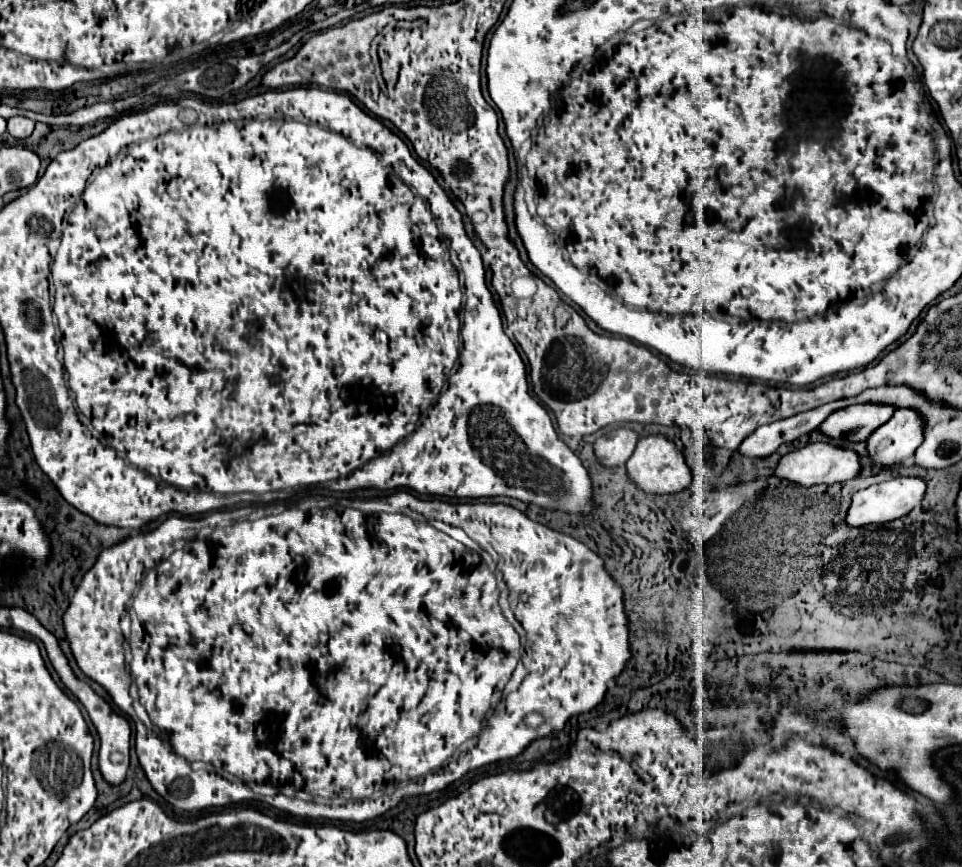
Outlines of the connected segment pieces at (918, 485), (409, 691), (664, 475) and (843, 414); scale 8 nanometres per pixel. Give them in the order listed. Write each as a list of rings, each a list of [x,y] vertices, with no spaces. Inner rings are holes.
[[[894,477],[890,481],[872,485],[868,489],[858,491],[852,497],[852,505],[848,509],[846,523],[850,527],[862,527],[862,525],[870,525],[870,523],[888,523],[888,521],[900,519],[900,517],[908,515],[918,503],[922,503],[924,493],[926,493],[926,481],[920,477]]]
[[[396,491],[396,492],[395,492],[395,493],[393,493],[393,494],[391,494],[391,495],[390,495],[390,499],[388,499],[388,503],[390,503],[390,505],[392,505],[392,509],[403,509],[403,510],[401,510],[401,512],[399,512],[399,513],[382,513],[382,511],[360,511],[360,509],[358,509],[358,501],[346,501],[346,499],[326,499],[326,501],[324,501],[324,503],[322,503],[322,505],[320,505],[320,507],[314,507],[314,509],[310,509],[310,511],[304,511],[304,509],[298,509],[298,507],[290,507],[290,509],[286,509],[286,511],[284,511],[284,513],[280,513],[280,515],[276,515],[276,511],[279,511],[279,510],[283,510],[283,506],[282,506],[282,505],[281,505],[281,504],[280,504],[280,503],[271,503],[271,504],[266,504],[266,505],[258,505],[258,506],[255,506],[255,508],[256,508],[256,516],[260,516],[260,519],[256,519],[256,521],[246,521],[246,523],[244,523],[244,521],[236,521],[236,523],[232,523],[232,525],[230,525],[230,527],[226,527],[226,529],[214,529],[214,535],[218,535],[218,531],[230,531],[230,535],[226,535],[226,539],[222,539],[222,547],[214,547],[214,539],[206,539],[206,541],[198,541],[198,539],[194,539],[194,537],[196,537],[196,535],[198,535],[198,531],[200,531],[200,529],[202,529],[202,527],[206,527],[206,525],[208,525],[208,527],[210,527],[210,523],[214,523],[214,521],[216,521],[216,523],[218,523],[218,521],[220,521],[220,525],[222,525],[222,521],[224,521],[224,513],[220,513],[220,515],[214,515],[214,519],[212,519],[212,515],[210,515],[210,517],[208,517],[208,519],[190,519],[190,517],[178,517],[178,515],[168,515],[168,519],[166,519],[166,521],[164,521],[164,523],[162,523],[162,525],[160,525],[160,527],[158,527],[158,529],[156,529],[156,531],[146,531],[146,533],[142,533],[142,535],[134,535],[134,537],[130,537],[130,539],[126,539],[126,541],[124,541],[124,543],[120,543],[120,545],[114,545],[114,547],[110,547],[110,549],[104,549],[104,551],[102,551],[102,553],[100,553],[100,557],[98,557],[98,561],[96,561],[96,565],[94,565],[94,567],[92,567],[92,569],[90,569],[90,571],[88,571],[88,573],[86,573],[86,575],[84,575],[84,579],[82,579],[82,583],[80,583],[80,587],[78,587],[78,589],[76,589],[76,593],[74,593],[74,597],[72,597],[72,599],[70,599],[70,607],[68,607],[68,609],[66,609],[66,613],[64,613],[64,629],[66,629],[66,635],[68,635],[68,641],[70,641],[70,647],[72,647],[72,653],[74,653],[74,657],[76,657],[76,661],[78,661],[78,667],[80,667],[80,669],[82,669],[82,671],[84,671],[84,675],[86,675],[86,677],[90,677],[90,679],[94,679],[94,681],[98,681],[98,683],[100,683],[100,685],[102,685],[102,687],[104,687],[104,689],[106,689],[106,691],[108,691],[108,693],[110,693],[110,695],[112,695],[112,699],[114,699],[114,703],[116,703],[116,705],[118,705],[118,707],[120,707],[120,709],[122,709],[122,711],[124,711],[124,714],[126,714],[126,715],[127,715],[127,716],[128,716],[128,717],[131,717],[131,719],[133,719],[133,720],[134,720],[134,722],[135,722],[135,724],[136,724],[136,726],[137,726],[137,728],[136,728],[136,731],[137,731],[137,732],[136,732],[136,741],[135,741],[135,751],[136,751],[136,753],[138,753],[138,761],[140,761],[140,765],[142,765],[142,769],[144,769],[144,773],[146,773],[146,777],[148,777],[148,779],[150,779],[150,783],[152,783],[152,787],[154,787],[154,789],[156,789],[156,791],[158,791],[158,793],[160,793],[160,795],[162,795],[162,797],[164,797],[164,799],[166,799],[166,801],[168,801],[168,803],[170,803],[170,805],[174,805],[174,807],[178,807],[178,809],[182,809],[182,811],[192,811],[192,809],[206,809],[206,807],[220,807],[220,805],[230,805],[230,803],[240,803],[240,801],[250,801],[250,799],[258,799],[258,801],[260,801],[260,802],[264,802],[264,801],[266,801],[266,803],[270,803],[270,805],[272,805],[272,807],[276,807],[276,809],[280,809],[280,811],[286,811],[286,813],[290,813],[290,815],[300,815],[300,817],[324,817],[324,819],[342,819],[342,821],[350,821],[350,819],[352,819],[352,821],[364,821],[364,819],[370,819],[370,817],[376,817],[376,815],[382,815],[382,813],[386,813],[386,811],[388,811],[388,809],[392,809],[392,807],[394,807],[394,805],[396,805],[396,803],[398,803],[398,801],[400,801],[400,799],[404,799],[404,797],[406,797],[406,795],[418,795],[418,793],[432,793],[432,791],[440,791],[440,789],[444,789],[444,787],[446,787],[446,785],[448,785],[448,783],[452,783],[452,781],[456,781],[456,779],[460,779],[460,777],[462,777],[462,775],[464,775],[464,773],[466,773],[466,771],[470,771],[470,769],[476,769],[476,767],[480,767],[480,765],[488,765],[488,763],[492,763],[492,761],[504,761],[504,759],[512,759],[512,757],[516,757],[516,755],[518,755],[518,753],[522,753],[522,749],[524,749],[524,747],[526,747],[526,745],[528,745],[528,743],[532,743],[532,741],[534,741],[534,739],[540,739],[540,737],[546,737],[546,735],[550,735],[550,733],[552,733],[552,731],[554,731],[554,729],[562,729],[562,727],[564,727],[564,723],[566,723],[566,721],[568,721],[568,719],[570,719],[570,717],[572,717],[572,715],[578,715],[578,713],[586,713],[586,711],[590,711],[590,709],[592,709],[592,707],[596,707],[596,705],[598,705],[598,703],[600,703],[600,701],[602,701],[602,699],[604,699],[604,693],[606,693],[606,683],[608,683],[608,681],[610,681],[610,679],[614,679],[614,677],[616,677],[616,675],[620,675],[620,671],[622,671],[622,669],[624,669],[624,665],[626,665],[626,661],[628,661],[628,659],[630,659],[630,649],[628,649],[628,627],[626,627],[626,615],[624,615],[624,603],[622,603],[622,589],[620,589],[620,585],[618,585],[618,583],[616,583],[616,581],[614,581],[614,579],[612,579],[612,577],[610,577],[610,575],[608,575],[608,573],[606,573],[606,569],[604,569],[604,561],[602,561],[602,559],[600,559],[600,557],[598,557],[598,555],[596,555],[596,553],[594,553],[594,551],[590,551],[590,549],[588,549],[588,547],[586,547],[586,545],[584,545],[584,543],[580,543],[580,541],[576,541],[576,539],[574,539],[574,537],[570,537],[570,535],[562,535],[562,533],[558,533],[558,531],[552,531],[552,529],[548,529],[548,527],[544,527],[544,525],[540,525],[540,523],[536,523],[536,521],[530,521],[530,519],[528,519],[528,517],[526,517],[526,515],[522,515],[522,513],[520,513],[520,511],[518,511],[518,509],[514,509],[514,507],[510,507],[510,505],[484,505],[484,503],[476,503],[476,505],[468,505],[468,503],[460,503],[460,505],[450,505],[450,503],[444,503],[444,501],[423,501],[423,500],[421,500],[421,499],[418,499],[418,498],[417,498],[417,497],[415,497],[415,496],[413,496],[413,495],[411,495],[411,494],[409,494],[409,493],[407,493],[407,492],[403,492],[403,491]],[[405,507],[407,507],[407,508],[408,508],[408,509],[410,509],[410,510],[411,510],[411,511],[413,511],[413,512],[415,512],[415,513],[417,513],[417,512],[416,512],[416,511],[420,511],[420,513],[422,513],[422,515],[424,515],[424,517],[426,517],[426,519],[428,519],[428,521],[430,521],[430,522],[428,522],[428,521],[427,521],[427,520],[426,520],[426,519],[425,519],[425,518],[424,518],[424,517],[423,517],[423,516],[422,516],[422,515],[421,515],[421,514],[419,514],[419,515],[420,515],[420,516],[421,516],[421,517],[422,517],[422,518],[423,518],[423,519],[422,519],[422,520],[421,520],[421,521],[414,521],[414,519],[410,519],[410,517],[408,517],[408,515],[406,515],[406,512],[404,512],[404,511],[406,511],[406,510],[405,510],[405,509],[404,509],[404,508],[405,508]],[[434,519],[438,519],[438,521],[442,521],[442,523],[448,523],[448,525],[456,525],[456,527],[462,527],[462,529],[464,529],[464,531],[466,531],[466,535],[468,535],[468,537],[470,537],[470,539],[474,539],[474,542],[475,542],[475,541],[476,541],[476,544],[477,544],[477,543],[478,543],[478,544],[477,544],[477,545],[480,545],[480,549],[484,549],[484,551],[486,551],[486,553],[490,553],[490,555],[494,555],[494,559],[496,559],[496,563],[498,563],[498,569],[500,569],[500,571],[502,571],[502,573],[501,573],[501,572],[499,572],[499,571],[497,571],[497,570],[496,570],[496,564],[495,564],[495,563],[494,563],[494,561],[490,561],[490,560],[488,560],[488,559],[490,559],[490,558],[487,558],[487,556],[490,556],[490,555],[488,555],[488,554],[487,554],[487,555],[486,555],[486,553],[485,553],[485,554],[483,554],[483,553],[482,553],[482,554],[481,554],[481,556],[482,556],[482,557],[480,557],[480,555],[478,555],[478,553],[474,553],[474,551],[470,551],[470,549],[466,549],[466,547],[464,547],[464,545],[458,545],[458,541],[454,541],[454,539],[452,539],[452,537],[448,537],[448,535],[444,535],[444,533],[440,533],[440,531],[436,531],[436,529],[434,529],[434,527],[432,527],[432,525],[430,525],[430,524],[431,524],[431,522],[432,522],[432,521],[434,521]],[[178,539],[194,539],[194,541],[192,541],[192,543],[190,543],[190,545],[186,545],[186,547],[184,547],[184,549],[180,549],[180,550],[175,550],[175,551],[174,551],[174,553],[173,553],[173,554],[172,554],[172,555],[171,555],[171,556],[170,556],[170,557],[169,557],[169,558],[167,558],[167,559],[162,559],[162,557],[164,557],[164,547],[168,547],[168,545],[172,545],[172,543],[174,543],[174,541],[178,541]],[[484,564],[488,564],[488,567],[489,567],[489,568],[490,568],[490,569],[491,569],[491,572],[498,572],[498,573],[497,573],[497,576],[496,576],[496,577],[497,577],[497,587],[498,587],[498,589],[499,589],[499,591],[500,591],[500,596],[501,596],[501,597],[500,597],[500,599],[499,599],[499,606],[500,606],[500,607],[501,607],[501,609],[502,609],[502,612],[503,612],[503,614],[504,614],[504,615],[502,615],[502,613],[500,613],[500,609],[498,609],[498,607],[496,607],[496,599],[498,599],[498,589],[494,589],[494,585],[496,585],[496,583],[492,583],[492,581],[494,581],[494,577],[492,577],[492,575],[490,575],[490,571],[488,571],[488,567],[486,567],[486,565],[484,565]],[[140,581],[142,581],[142,589],[140,589],[140,593],[138,593],[138,595],[136,595],[136,597],[134,597],[134,591],[136,591],[136,589],[138,589],[138,583],[140,583]],[[132,597],[134,597],[134,603],[132,603],[132,607],[130,607],[130,609],[128,609],[128,611],[130,611],[130,615],[132,615],[132,655],[134,655],[134,659],[132,659],[132,663],[130,663],[130,675],[132,675],[132,679],[134,679],[134,681],[136,681],[136,683],[138,683],[138,687],[140,687],[140,701],[142,701],[142,705],[144,705],[144,707],[146,707],[146,711],[148,711],[148,715],[150,715],[150,719],[152,719],[152,721],[154,721],[154,723],[156,723],[156,725],[158,725],[158,727],[162,727],[162,729],[161,729],[161,730],[163,730],[163,731],[164,731],[164,732],[165,732],[165,734],[166,734],[166,732],[167,732],[167,733],[170,733],[170,737],[169,737],[169,739],[168,739],[168,741],[165,741],[165,739],[163,739],[163,738],[162,738],[162,737],[161,737],[161,736],[160,736],[160,738],[159,738],[159,737],[158,737],[158,736],[157,736],[157,734],[156,734],[156,733],[154,733],[154,732],[153,732],[153,731],[151,731],[151,730],[147,730],[147,728],[146,728],[146,726],[145,726],[145,725],[144,725],[144,724],[143,724],[143,723],[142,723],[142,722],[140,722],[140,721],[139,721],[139,720],[138,720],[138,718],[137,718],[137,716],[136,716],[136,713],[134,713],[134,707],[133,707],[133,699],[132,699],[132,697],[130,697],[130,675],[128,675],[128,671],[126,671],[126,669],[124,669],[124,635],[122,635],[122,629],[120,629],[120,619],[122,619],[122,615],[124,615],[124,611],[126,611],[126,603],[130,603],[130,599],[132,599]],[[518,634],[519,634],[519,635],[526,635],[526,639],[528,639],[528,641],[530,641],[530,643],[526,643],[526,647],[524,647],[524,649],[526,649],[526,655],[524,655],[524,657],[522,657],[522,661],[524,661],[524,665],[523,665],[523,663],[522,663],[522,661],[521,661],[521,660],[520,660],[520,658],[521,658],[521,654],[520,654],[520,650],[521,650],[521,642],[520,642],[520,636],[519,636],[519,635],[518,635]],[[556,647],[558,647],[558,675],[556,675],[556,679],[554,679],[554,661],[556,661]],[[496,691],[503,691],[503,692],[507,692],[507,693],[510,693],[510,692],[512,692],[512,691],[514,691],[514,693],[512,693],[512,695],[508,695],[508,697],[506,697],[506,699],[502,699],[502,701],[500,701],[500,703],[498,703],[498,701],[496,701]],[[528,713],[540,713],[540,715],[542,715],[542,717],[544,717],[544,723],[542,723],[542,725],[540,725],[540,727],[530,727],[530,725],[526,725],[526,723],[524,723],[524,717],[526,717],[526,715],[528,715]],[[248,781],[254,781],[254,783],[272,783],[272,785],[276,785],[276,783],[280,783],[280,785],[282,785],[282,783],[290,783],[290,785],[294,785],[294,789],[298,789],[298,791],[306,791],[306,793],[310,793],[310,795],[320,795],[320,797],[322,797],[322,798],[323,798],[323,799],[320,799],[320,800],[319,800],[319,803],[317,803],[317,802],[314,802],[314,803],[304,803],[304,801],[298,801],[298,799],[296,799],[296,797],[286,797],[286,795],[284,795],[284,793],[282,793],[282,791],[278,791],[278,793],[276,793],[276,795],[270,795],[270,797],[268,797],[268,795],[266,795],[266,797],[264,797],[264,795],[258,795],[258,793],[254,793],[254,791],[252,791],[252,789],[250,789],[250,787],[248,787]],[[332,798],[336,798],[336,799],[335,799],[335,801],[334,801],[334,803],[333,803],[333,804],[329,804],[329,803],[328,803],[328,802],[327,802],[327,801],[326,801],[326,800],[327,800],[327,799],[332,799]]]
[[[664,435],[640,437],[632,457],[626,463],[626,469],[628,469],[630,479],[642,491],[648,491],[648,493],[654,493],[654,495],[678,493],[678,491],[690,487],[690,483],[692,483],[692,469],[690,469],[686,457],[684,457],[684,453],[676,447],[676,443],[672,443]]]
[[[860,403],[850,405],[846,409],[834,411],[820,427],[820,431],[832,439],[848,437],[850,441],[864,441],[870,437],[874,429],[884,425],[892,415],[896,407],[890,407],[886,403]]]

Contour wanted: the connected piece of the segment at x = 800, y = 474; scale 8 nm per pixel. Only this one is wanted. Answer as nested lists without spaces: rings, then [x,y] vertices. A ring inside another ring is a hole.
[[[818,441],[818,443],[804,445],[796,451],[790,451],[788,455],[784,455],[776,467],[776,477],[794,481],[804,487],[812,487],[818,483],[842,483],[842,481],[858,477],[860,471],[862,471],[862,463],[860,463],[860,455],[856,451],[842,449],[840,445],[836,445],[832,441]]]

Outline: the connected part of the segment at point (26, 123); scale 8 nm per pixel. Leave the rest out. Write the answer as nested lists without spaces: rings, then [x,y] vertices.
[[[10,117],[8,119],[8,133],[16,139],[26,139],[34,131],[34,121],[28,117]]]

